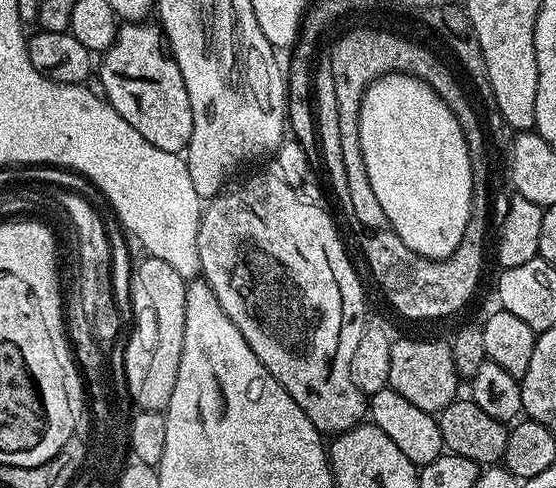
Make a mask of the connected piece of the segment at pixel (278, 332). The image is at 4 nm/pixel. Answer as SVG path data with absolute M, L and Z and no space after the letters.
M272 173L272 175L254 175L248 178L243 185L238 185L235 189L230 187L219 193L202 211L202 222L198 228L200 273L210 284L212 291L216 291L220 305L224 307L228 319L232 319L232 323L236 323L236 327L240 327L240 335L244 335L248 347L252 347L252 351L256 351L256 359L260 359L260 363L264 363L264 367L268 367L270 374L282 384L284 391L288 391L288 395L292 395L292 399L296 399L296 403L300 403L304 415L308 415L308 419L312 419L312 423L318 428L319 433L337 435L363 424L368 413L367 394L361 393L352 383L352 371L350 370L352 354L355 353L356 346L368 328L366 293L362 290L362 281L358 278L358 273L354 270L349 255L346 254L346 245L342 242L342 237L338 234L333 219L320 206L305 201L298 192L299 190L295 186L282 180L279 174Z

